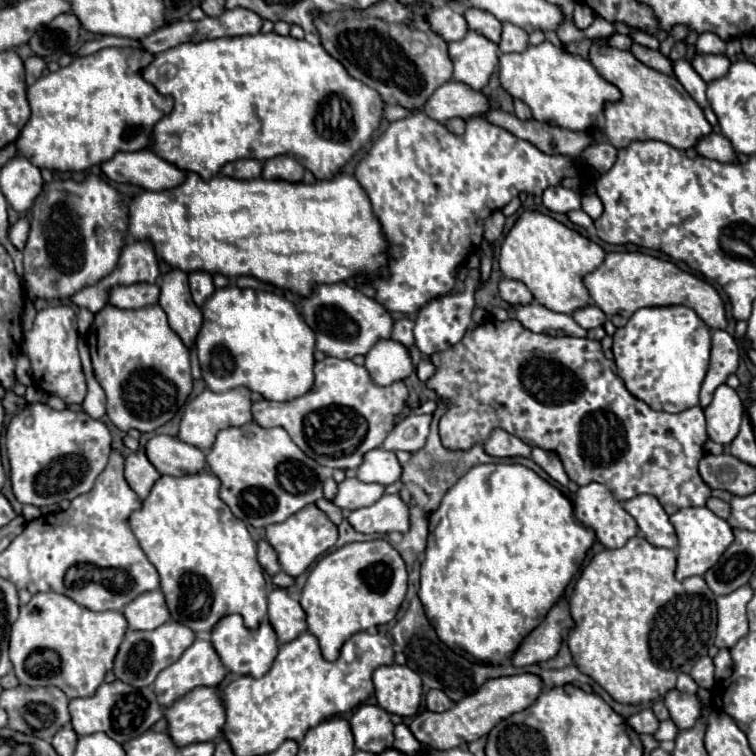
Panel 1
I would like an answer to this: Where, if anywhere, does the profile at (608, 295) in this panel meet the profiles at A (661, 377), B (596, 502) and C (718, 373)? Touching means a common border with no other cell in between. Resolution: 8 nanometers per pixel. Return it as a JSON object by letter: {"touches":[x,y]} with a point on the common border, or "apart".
{"A":{"touches":[675,304]},"B":"apart","C":{"touches":[719,328]}}

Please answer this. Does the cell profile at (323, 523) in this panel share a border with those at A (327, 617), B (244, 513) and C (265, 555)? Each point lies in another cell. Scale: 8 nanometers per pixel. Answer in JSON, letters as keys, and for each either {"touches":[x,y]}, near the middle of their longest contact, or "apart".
{"A":{"touches":[320,557]},"B":{"touches":[290,515]},"C":{"touches":[274,552]}}

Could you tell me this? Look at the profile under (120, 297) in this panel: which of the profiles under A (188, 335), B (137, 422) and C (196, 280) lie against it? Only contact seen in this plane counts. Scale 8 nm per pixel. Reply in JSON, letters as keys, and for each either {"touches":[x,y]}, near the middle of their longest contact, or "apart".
{"A":{"touches":[159,292]},"B":{"touches":[131,308]},"C":"apart"}

